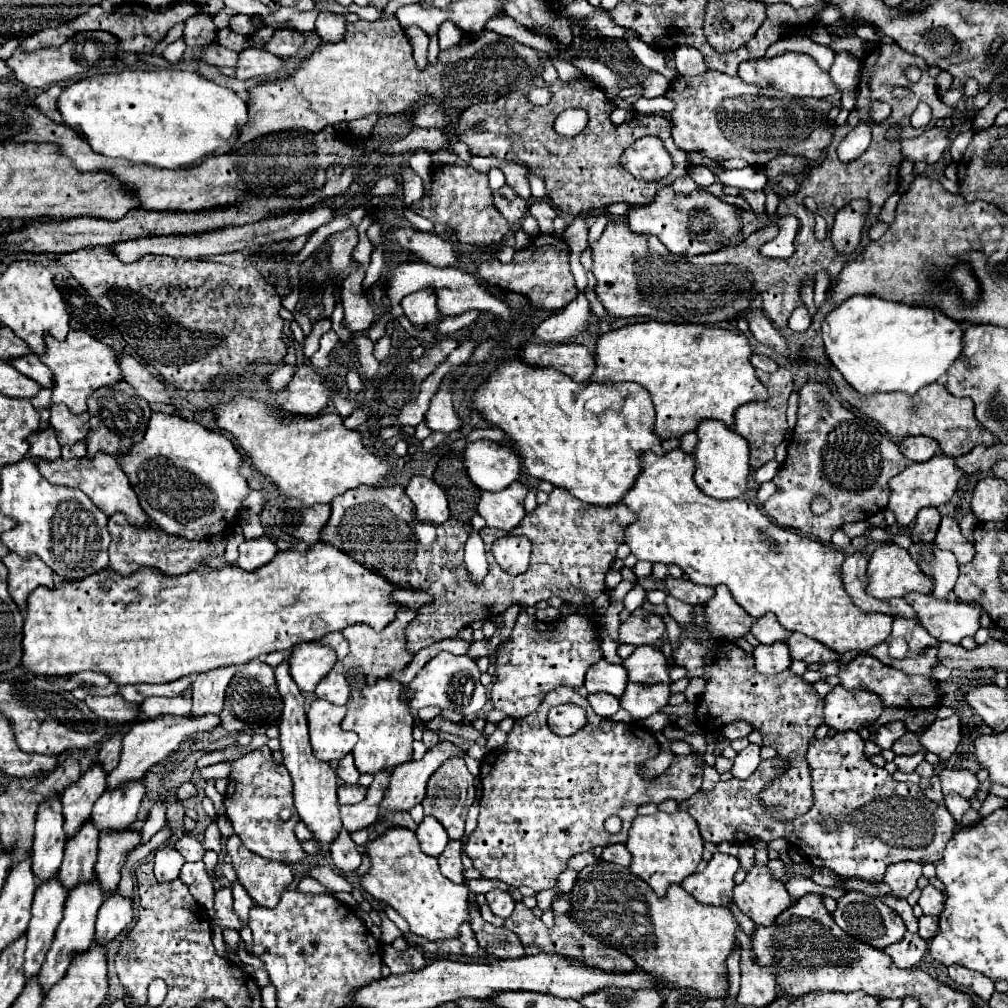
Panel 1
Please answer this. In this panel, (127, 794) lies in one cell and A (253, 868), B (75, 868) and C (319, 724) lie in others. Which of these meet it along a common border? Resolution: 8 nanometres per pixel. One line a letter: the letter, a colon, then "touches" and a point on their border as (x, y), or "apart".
A: apart
B: touches (94, 825)
C: apart

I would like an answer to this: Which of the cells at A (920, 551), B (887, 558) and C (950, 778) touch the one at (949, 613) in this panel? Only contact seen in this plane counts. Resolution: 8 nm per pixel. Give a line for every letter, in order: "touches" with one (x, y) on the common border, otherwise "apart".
A: touches (937, 598)
B: touches (917, 592)
C: apart

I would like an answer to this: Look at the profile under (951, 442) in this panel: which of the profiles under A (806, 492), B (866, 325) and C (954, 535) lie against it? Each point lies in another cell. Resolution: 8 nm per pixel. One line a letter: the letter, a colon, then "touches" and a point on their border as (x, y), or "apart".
A: touches (890, 436)
B: touches (874, 392)
C: apart

